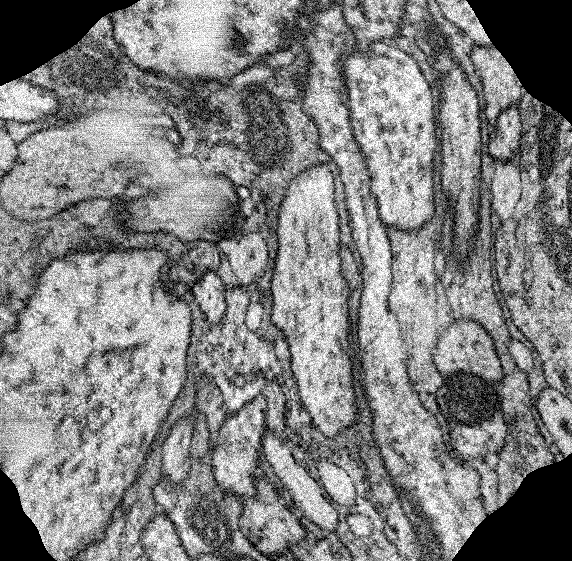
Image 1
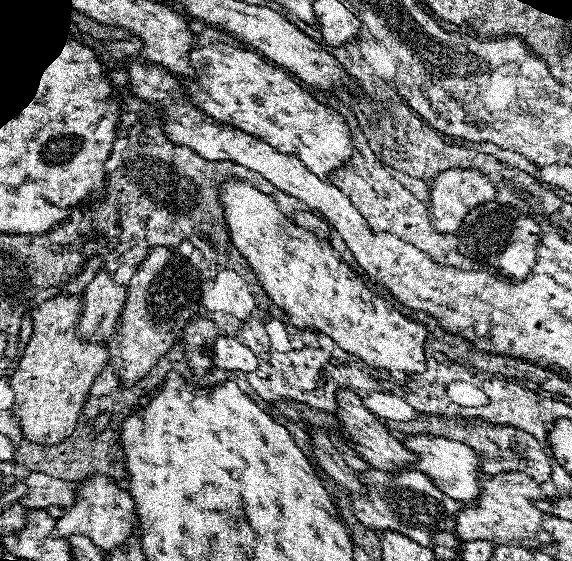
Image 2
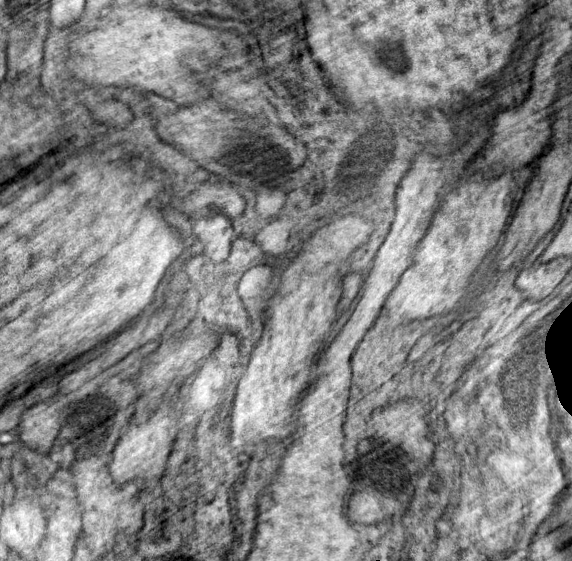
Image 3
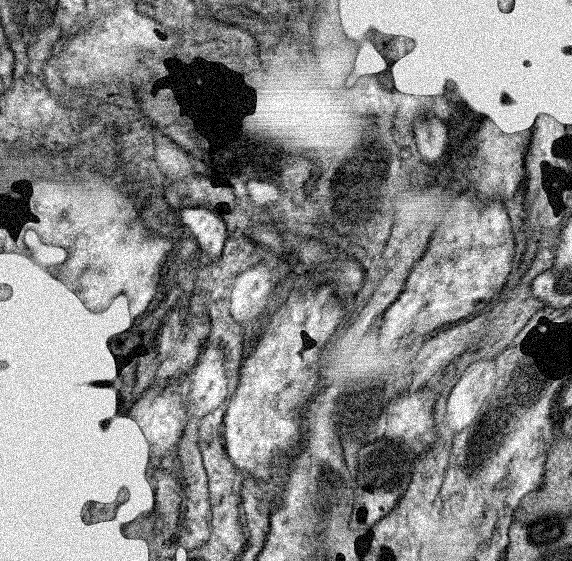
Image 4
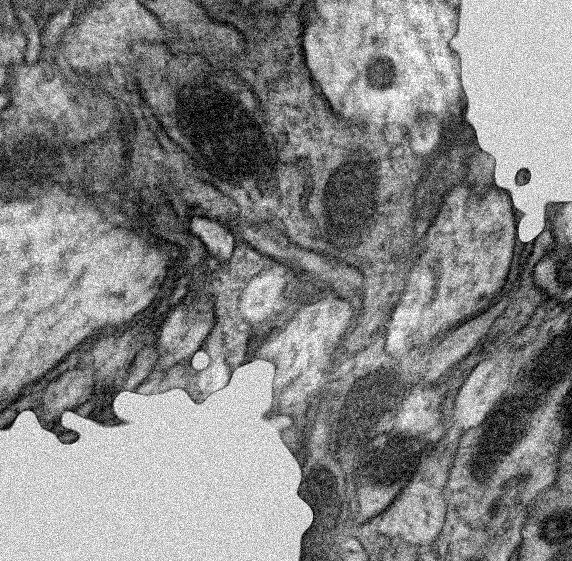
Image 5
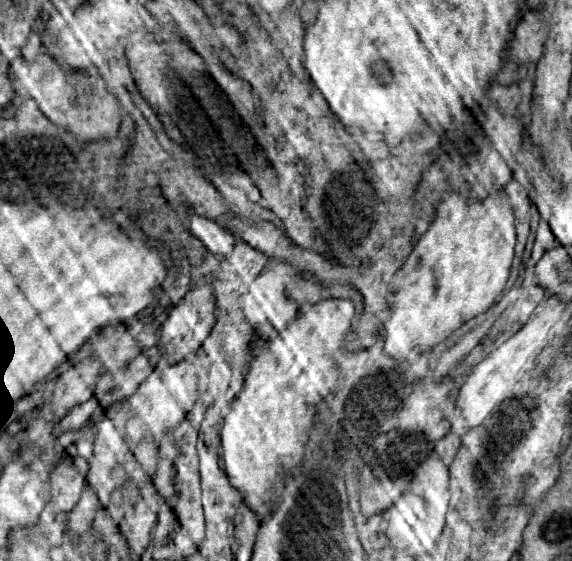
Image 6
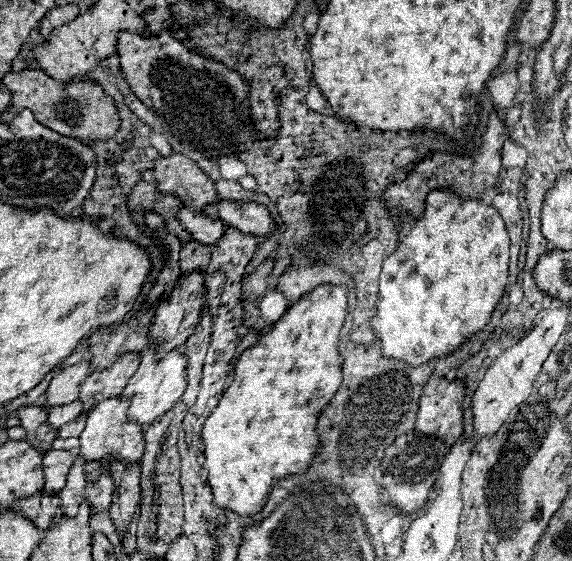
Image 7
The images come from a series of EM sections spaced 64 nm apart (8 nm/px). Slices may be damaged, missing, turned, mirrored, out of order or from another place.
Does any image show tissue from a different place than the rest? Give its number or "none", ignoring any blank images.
none

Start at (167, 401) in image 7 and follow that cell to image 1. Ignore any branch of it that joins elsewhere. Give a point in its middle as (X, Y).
(269, 523)

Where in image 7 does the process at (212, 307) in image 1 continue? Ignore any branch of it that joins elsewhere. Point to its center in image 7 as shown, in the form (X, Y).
(203, 228)

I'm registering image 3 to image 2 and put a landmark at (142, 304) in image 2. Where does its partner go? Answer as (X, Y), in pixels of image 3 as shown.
(252, 139)

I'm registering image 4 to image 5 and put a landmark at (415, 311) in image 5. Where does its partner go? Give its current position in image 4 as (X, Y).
(410, 311)

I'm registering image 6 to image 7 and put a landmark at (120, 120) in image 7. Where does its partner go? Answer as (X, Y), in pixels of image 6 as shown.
(123, 116)

